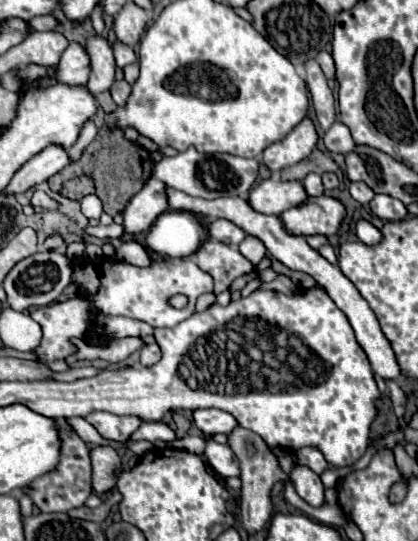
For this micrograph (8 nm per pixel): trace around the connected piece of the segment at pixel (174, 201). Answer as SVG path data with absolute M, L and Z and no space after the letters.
M166 187L166 197L168 197L168 205L170 209L174 211L188 211L188 213L194 213L194 215L200 215L200 217L206 217L206 219L228 219L232 221L234 225L242 227L248 235L254 235L258 237L268 253L278 259L280 263L284 263L288 269L292 271L302 271L302 273L308 273L316 279L316 285L320 285L328 295L330 299L346 313L352 329L356 331L356 339L360 343L360 347L364 349L364 353L368 355L368 361L372 365L372 371L378 373L382 379L398 379L402 375L400 367L398 367L398 361L396 361L396 355L390 347L390 341L384 337L384 333L380 331L380 325L378 325L378 319L374 315L374 311L370 309L370 305L362 299L362 295L358 293L358 289L352 285L352 281L348 277L344 277L344 273L328 263L318 251L314 251L304 237L296 237L296 235L288 235L284 231L284 225L280 221L280 217L274 217L274 215L262 215L262 213L256 213L246 199L242 197L222 197L222 199L198 199L198 197L192 197L192 195L186 195L182 191L174 191L172 187Z

